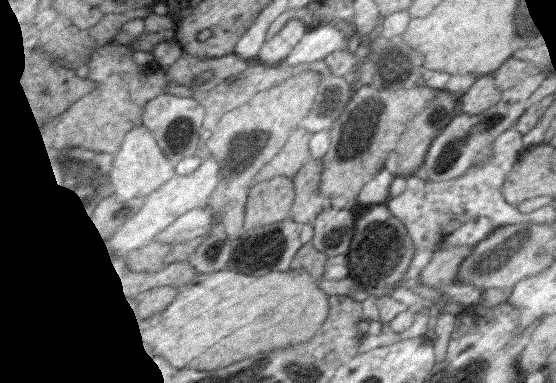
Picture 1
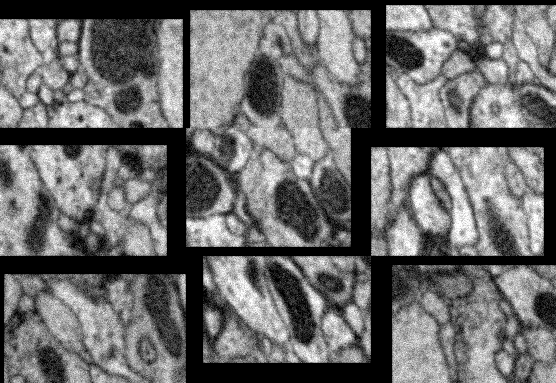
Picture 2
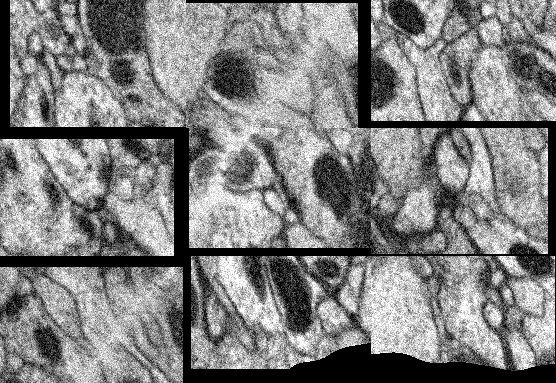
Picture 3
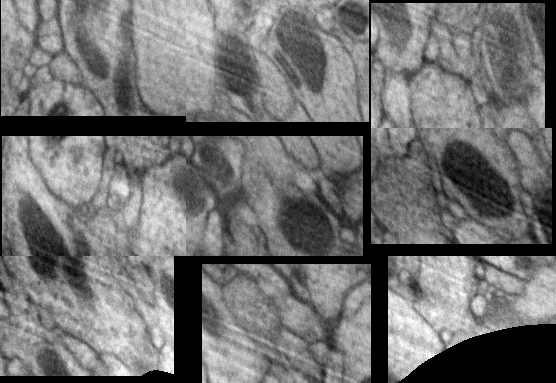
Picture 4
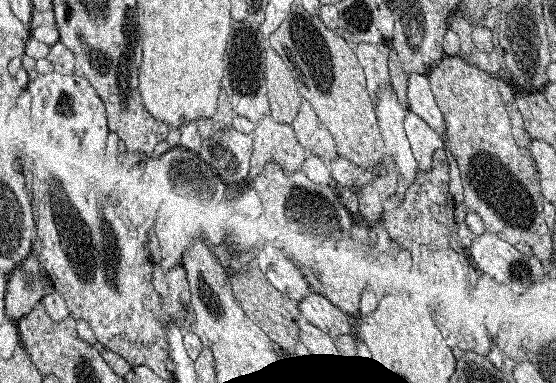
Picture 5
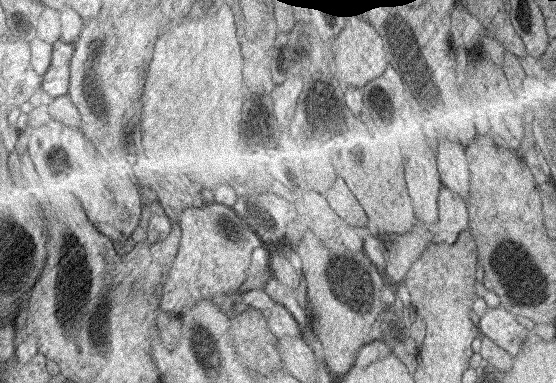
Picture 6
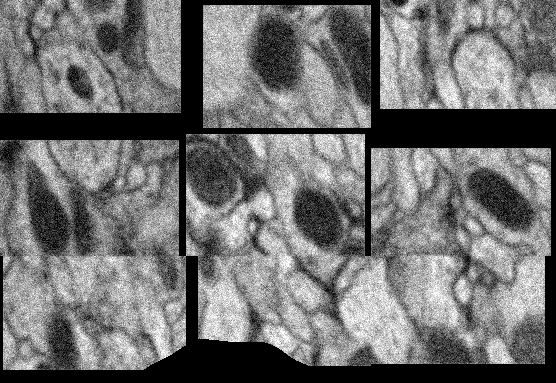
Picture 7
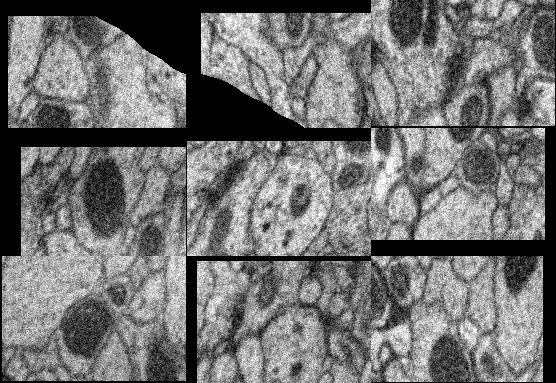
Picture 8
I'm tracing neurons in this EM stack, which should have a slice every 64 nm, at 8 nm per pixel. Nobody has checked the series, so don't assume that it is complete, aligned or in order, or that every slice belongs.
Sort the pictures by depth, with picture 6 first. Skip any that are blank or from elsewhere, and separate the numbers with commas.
6, 4, 5, 7, 8, 1, 2, 3

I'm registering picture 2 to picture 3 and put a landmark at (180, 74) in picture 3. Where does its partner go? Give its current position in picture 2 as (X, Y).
(196, 88)

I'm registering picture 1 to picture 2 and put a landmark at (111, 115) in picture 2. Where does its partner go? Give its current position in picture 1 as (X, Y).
(327, 382)

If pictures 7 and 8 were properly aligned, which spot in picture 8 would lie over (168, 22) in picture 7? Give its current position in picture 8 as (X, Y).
(21, 289)

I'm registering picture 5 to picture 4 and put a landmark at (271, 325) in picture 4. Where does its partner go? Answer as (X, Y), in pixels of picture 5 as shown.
(287, 318)

